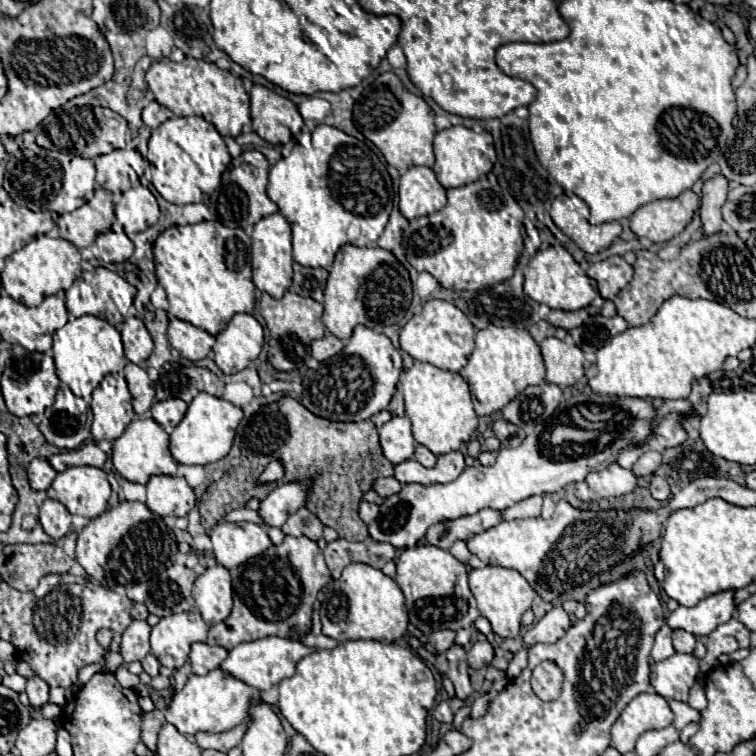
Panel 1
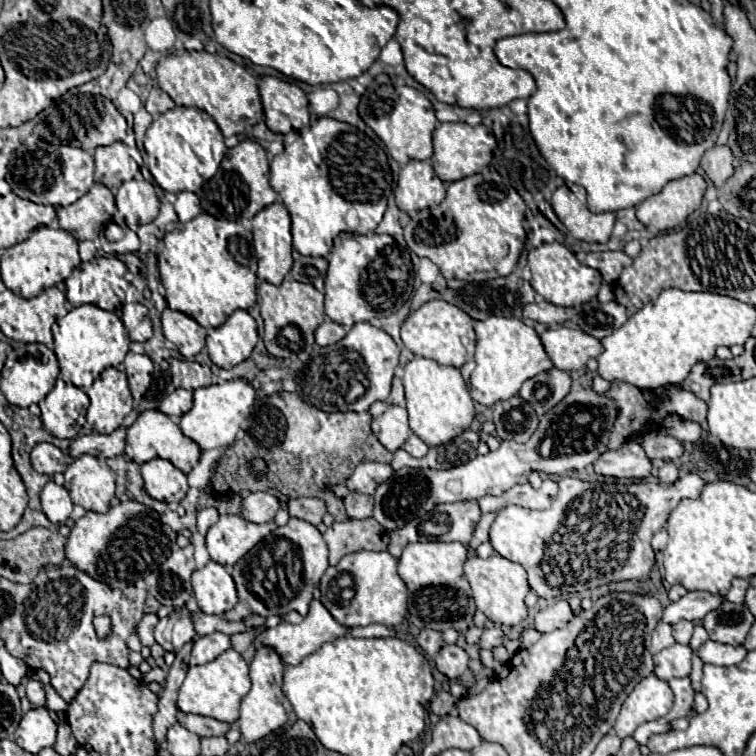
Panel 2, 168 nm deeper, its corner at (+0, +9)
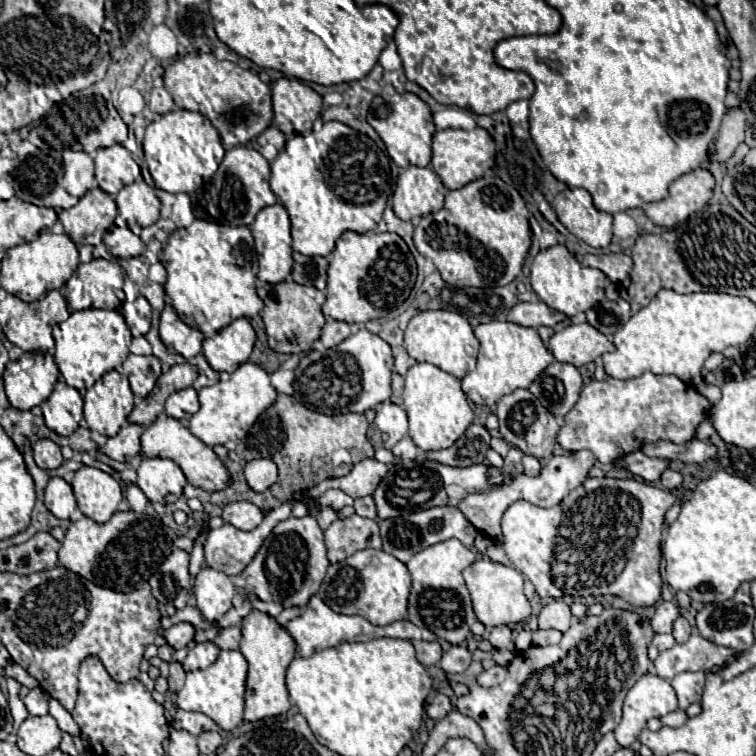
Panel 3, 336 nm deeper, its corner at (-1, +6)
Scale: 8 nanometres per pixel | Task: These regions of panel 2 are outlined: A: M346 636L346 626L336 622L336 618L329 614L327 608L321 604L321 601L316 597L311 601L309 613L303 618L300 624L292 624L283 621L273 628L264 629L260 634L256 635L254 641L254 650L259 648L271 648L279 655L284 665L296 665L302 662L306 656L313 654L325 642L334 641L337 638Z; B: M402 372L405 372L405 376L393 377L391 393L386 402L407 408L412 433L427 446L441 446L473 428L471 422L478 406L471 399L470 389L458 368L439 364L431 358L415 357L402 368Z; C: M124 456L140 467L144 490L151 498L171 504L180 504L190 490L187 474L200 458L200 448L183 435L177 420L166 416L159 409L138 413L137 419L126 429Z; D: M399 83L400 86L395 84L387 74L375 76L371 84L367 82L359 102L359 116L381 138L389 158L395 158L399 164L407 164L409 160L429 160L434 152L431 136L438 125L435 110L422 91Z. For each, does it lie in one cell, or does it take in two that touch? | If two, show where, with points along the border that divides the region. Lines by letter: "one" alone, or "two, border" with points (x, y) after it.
A: one
B: two, border (401, 376), (403, 391), (406, 406)
C: two, border (138, 465), (149, 459), (162, 457), (168, 459), (186, 475)
D: one

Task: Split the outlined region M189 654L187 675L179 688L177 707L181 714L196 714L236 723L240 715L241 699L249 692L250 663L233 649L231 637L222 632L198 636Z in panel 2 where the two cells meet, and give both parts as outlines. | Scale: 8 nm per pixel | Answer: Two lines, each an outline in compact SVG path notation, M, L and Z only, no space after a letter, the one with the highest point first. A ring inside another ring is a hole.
M213 632L213 634L204 636L196 635L192 647L189 654L189 664L203 665L224 654L225 650L233 649L233 644L231 637L227 634Z
M235 649L225 650L224 654L203 665L189 665L187 675L179 688L177 707L181 714L196 714L236 723L240 715L241 699L249 692L250 663Z

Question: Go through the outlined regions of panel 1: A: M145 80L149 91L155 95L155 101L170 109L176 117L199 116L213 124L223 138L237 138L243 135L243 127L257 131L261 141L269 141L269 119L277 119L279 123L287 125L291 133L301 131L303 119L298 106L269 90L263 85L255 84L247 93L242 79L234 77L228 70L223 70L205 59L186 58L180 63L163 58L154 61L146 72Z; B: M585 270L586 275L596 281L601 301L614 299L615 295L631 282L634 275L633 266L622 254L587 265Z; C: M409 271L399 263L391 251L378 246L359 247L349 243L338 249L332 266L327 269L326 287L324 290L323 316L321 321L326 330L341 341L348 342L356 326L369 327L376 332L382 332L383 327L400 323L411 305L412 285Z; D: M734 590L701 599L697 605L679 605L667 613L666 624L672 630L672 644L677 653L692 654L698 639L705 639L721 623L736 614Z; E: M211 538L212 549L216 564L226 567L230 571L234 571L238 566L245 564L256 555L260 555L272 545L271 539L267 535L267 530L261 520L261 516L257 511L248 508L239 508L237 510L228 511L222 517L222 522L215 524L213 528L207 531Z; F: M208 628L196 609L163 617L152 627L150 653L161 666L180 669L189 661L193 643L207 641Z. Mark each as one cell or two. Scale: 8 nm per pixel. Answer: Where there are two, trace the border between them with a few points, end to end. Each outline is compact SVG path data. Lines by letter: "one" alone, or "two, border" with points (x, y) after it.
A: two, border (248, 93), (251, 119), (250, 128)
B: one
C: one
D: two, border (672, 630), (682, 628), (698, 638)
E: two, border (222, 522), (247, 520), (263, 526)
F: one

